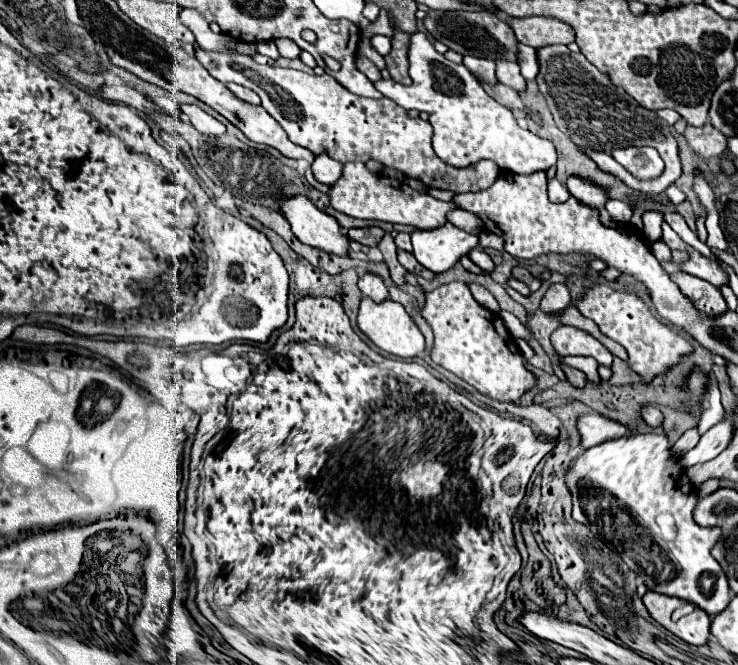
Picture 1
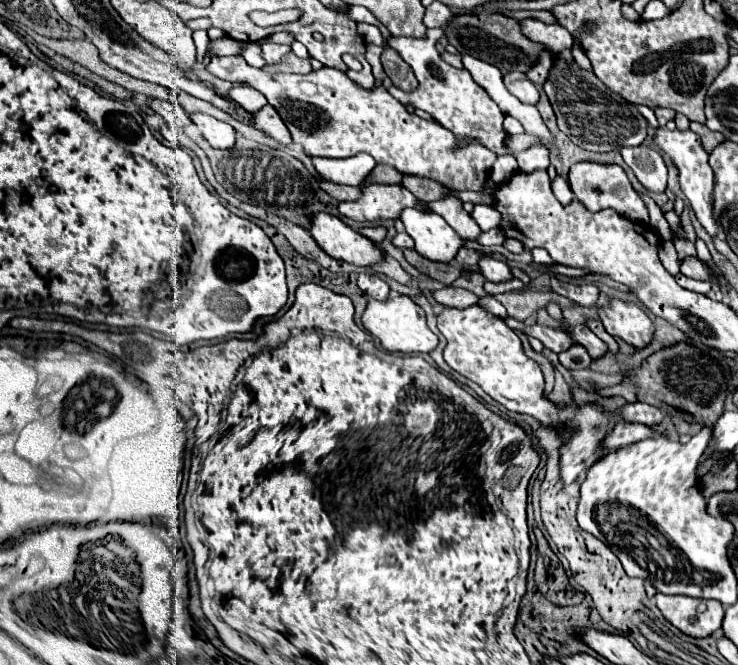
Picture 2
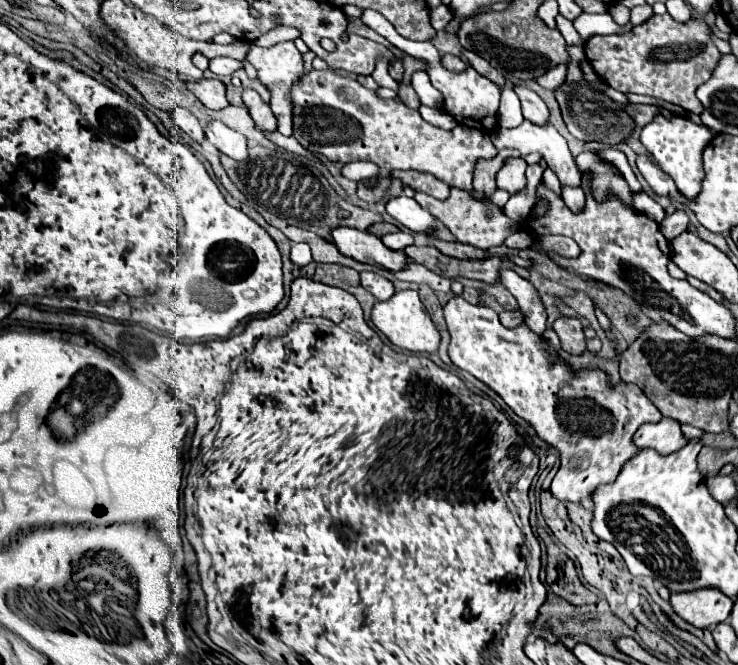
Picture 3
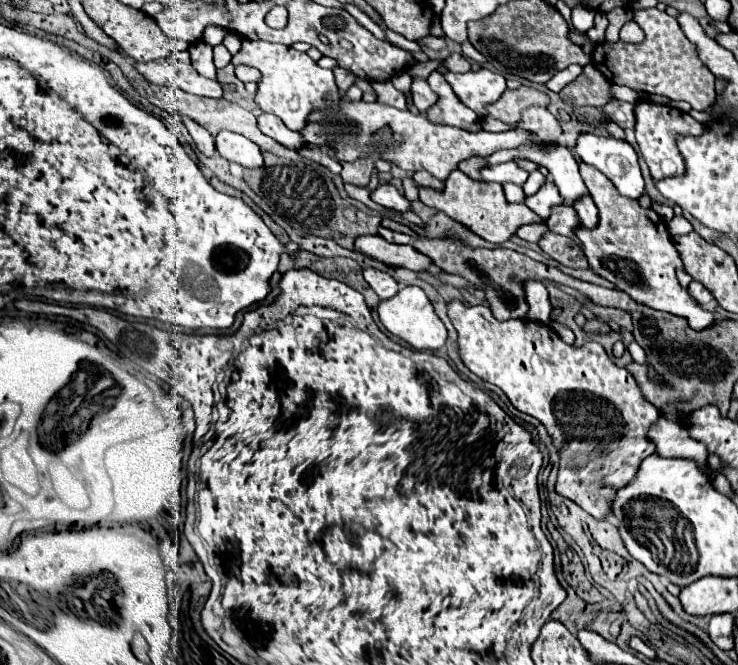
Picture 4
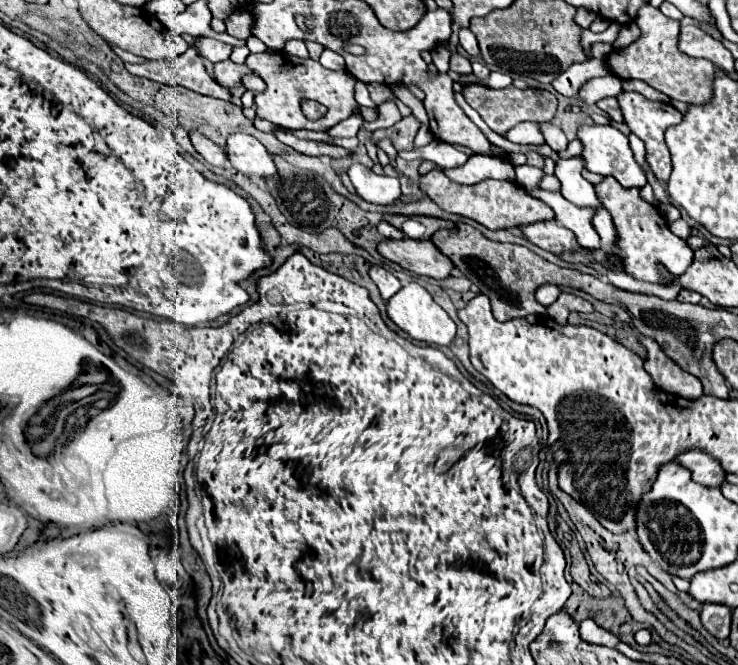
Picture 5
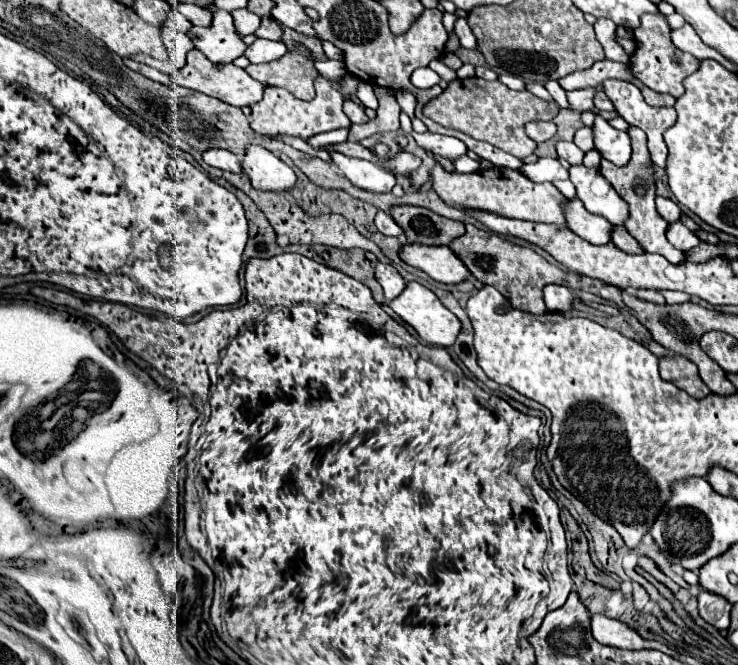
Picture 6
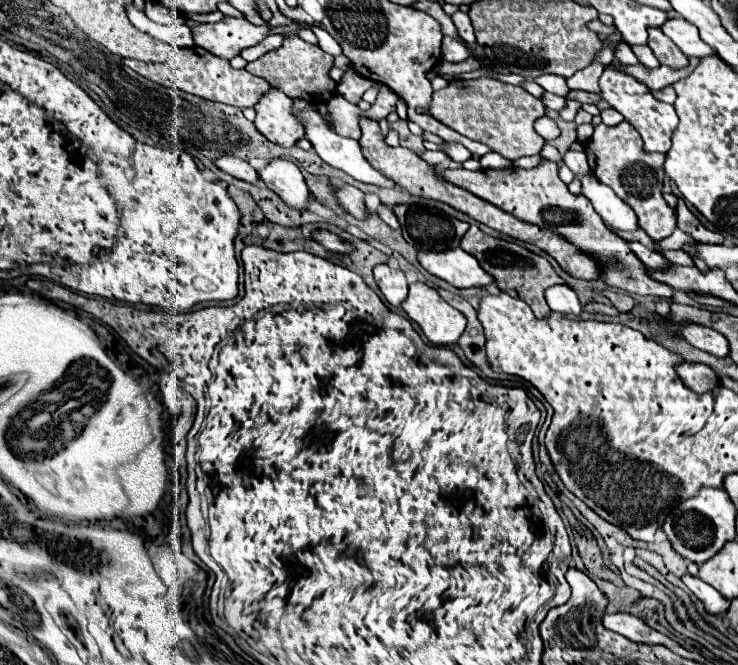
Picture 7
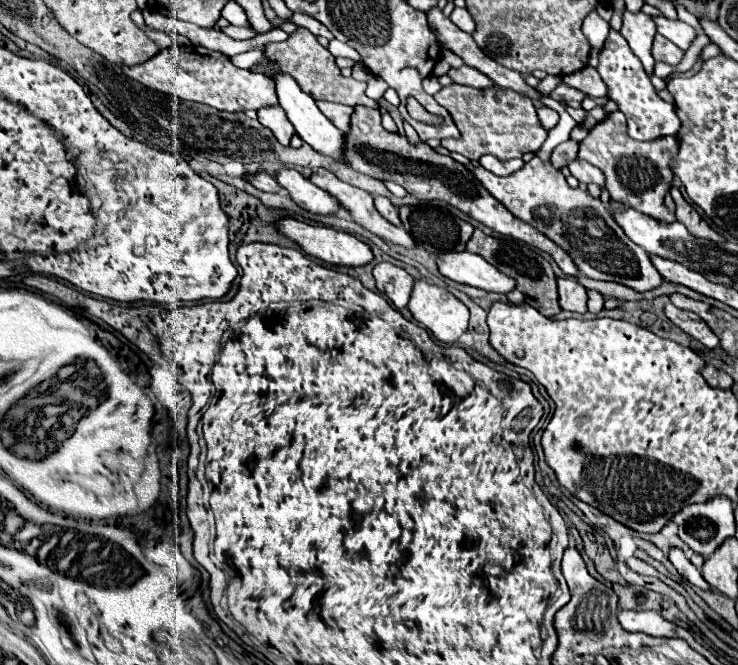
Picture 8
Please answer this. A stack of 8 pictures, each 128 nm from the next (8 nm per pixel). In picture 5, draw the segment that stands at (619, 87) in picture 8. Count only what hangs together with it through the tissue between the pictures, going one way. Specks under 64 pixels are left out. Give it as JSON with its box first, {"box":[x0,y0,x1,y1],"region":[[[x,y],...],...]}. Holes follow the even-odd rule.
{"box":[618,92,682,182],"region":[[[620,92],[618,94],[618,104],[620,104],[620,110],[624,114],[624,122],[628,124],[628,128],[644,140],[646,144],[646,160],[652,168],[652,172],[656,174],[656,178],[660,182],[666,182],[668,176],[670,176],[670,170],[672,170],[672,164],[670,164],[670,154],[668,154],[668,146],[664,142],[664,132],[668,126],[674,126],[682,120],[682,114],[672,106],[672,104],[662,104],[662,102],[652,102],[648,98],[644,98],[640,92]]]}

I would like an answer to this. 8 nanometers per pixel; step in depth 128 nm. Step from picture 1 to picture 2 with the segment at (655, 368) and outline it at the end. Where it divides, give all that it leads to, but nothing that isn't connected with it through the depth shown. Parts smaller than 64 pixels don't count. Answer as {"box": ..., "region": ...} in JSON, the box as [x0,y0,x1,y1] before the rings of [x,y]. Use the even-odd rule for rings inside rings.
{"box":[598,300,654,348],"region":[[[610,300],[608,308],[600,308],[598,316],[604,324],[604,328],[614,336],[622,338],[628,344],[640,348],[650,342],[654,326],[646,312],[630,302]]]}

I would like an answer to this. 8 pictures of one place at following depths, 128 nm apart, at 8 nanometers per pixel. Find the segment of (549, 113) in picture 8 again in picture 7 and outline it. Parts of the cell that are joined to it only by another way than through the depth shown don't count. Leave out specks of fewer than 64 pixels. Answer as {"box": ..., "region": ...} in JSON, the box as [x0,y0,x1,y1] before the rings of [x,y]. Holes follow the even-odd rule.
{"box":[534,116,560,140],"region":[[[542,116],[542,118],[538,118],[536,124],[534,124],[534,128],[536,128],[536,132],[538,132],[544,140],[554,140],[554,138],[560,134],[556,120],[550,118],[550,116]]]}

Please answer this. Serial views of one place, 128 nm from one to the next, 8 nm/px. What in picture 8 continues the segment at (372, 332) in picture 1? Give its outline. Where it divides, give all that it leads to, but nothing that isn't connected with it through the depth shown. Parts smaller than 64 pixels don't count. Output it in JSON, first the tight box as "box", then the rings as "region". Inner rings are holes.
{"box":[408,280,470,344],"region":[[[416,280],[408,310],[414,320],[418,320],[432,336],[444,344],[454,344],[468,330],[470,312],[464,302],[460,302],[446,288],[428,284],[426,280]]]}

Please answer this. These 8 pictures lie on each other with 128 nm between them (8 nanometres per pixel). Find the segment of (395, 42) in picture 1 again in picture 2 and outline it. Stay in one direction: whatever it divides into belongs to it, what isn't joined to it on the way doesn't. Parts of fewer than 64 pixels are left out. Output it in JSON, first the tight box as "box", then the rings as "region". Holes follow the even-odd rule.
{"box":[382,48,418,92],"region":[[[386,48],[382,54],[382,66],[388,74],[388,78],[392,80],[394,86],[398,86],[404,92],[414,92],[418,86],[416,76],[412,74],[412,68],[400,58],[400,54],[392,48]]]}

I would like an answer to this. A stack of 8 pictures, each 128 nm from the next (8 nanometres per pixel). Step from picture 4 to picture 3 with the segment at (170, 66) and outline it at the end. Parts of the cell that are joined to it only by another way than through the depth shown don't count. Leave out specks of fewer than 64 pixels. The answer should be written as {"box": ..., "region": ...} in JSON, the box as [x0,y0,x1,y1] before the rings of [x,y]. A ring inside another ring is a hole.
{"box":[184,78,226,110],"region":[[[200,78],[194,82],[184,82],[184,86],[198,96],[200,102],[206,104],[210,110],[220,110],[226,106],[226,86],[220,80]]]}

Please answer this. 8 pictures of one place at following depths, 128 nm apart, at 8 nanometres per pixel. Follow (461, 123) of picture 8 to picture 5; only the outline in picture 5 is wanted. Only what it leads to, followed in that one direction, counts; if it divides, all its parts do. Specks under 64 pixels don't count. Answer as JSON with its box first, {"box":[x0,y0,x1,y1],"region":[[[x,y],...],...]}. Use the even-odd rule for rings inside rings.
{"box":[462,84,556,136],"region":[[[466,84],[462,86],[462,94],[466,98],[466,102],[482,116],[482,120],[500,136],[504,136],[510,128],[514,128],[520,122],[532,120],[532,122],[550,122],[556,114],[556,96],[548,90],[518,90],[516,86],[508,86],[508,88],[488,88],[488,86],[480,86],[480,84]]]}

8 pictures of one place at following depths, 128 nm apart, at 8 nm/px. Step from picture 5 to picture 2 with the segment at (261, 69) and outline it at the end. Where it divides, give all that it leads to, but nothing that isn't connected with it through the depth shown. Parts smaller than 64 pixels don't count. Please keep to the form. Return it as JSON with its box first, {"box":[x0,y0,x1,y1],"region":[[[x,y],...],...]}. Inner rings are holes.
{"box":[254,44,292,144],"region":[[[262,44],[262,58],[267,65],[280,64],[284,56],[290,52],[290,46],[280,46],[280,44]],[[264,106],[258,114],[254,114],[254,118],[256,118],[256,128],[258,130],[262,130],[262,132],[266,132],[266,134],[270,134],[274,140],[278,140],[280,144],[290,144],[292,142],[292,138],[290,138],[290,132],[288,132],[288,128],[284,126],[284,122],[280,120],[280,114],[272,108],[272,106]]]}

